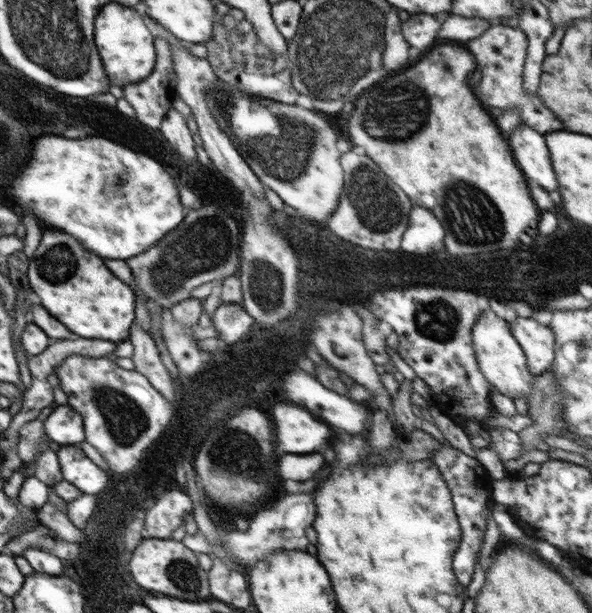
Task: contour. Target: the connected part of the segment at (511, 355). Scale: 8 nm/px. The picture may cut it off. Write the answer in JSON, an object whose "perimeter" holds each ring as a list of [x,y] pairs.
{"perimeter":[[[489,307],[477,318],[472,329],[472,337],[477,363],[487,381],[506,396],[513,399],[528,399],[528,395],[532,395],[535,375],[528,370],[526,355],[513,337],[510,324],[503,317],[499,317],[497,311]]]}

